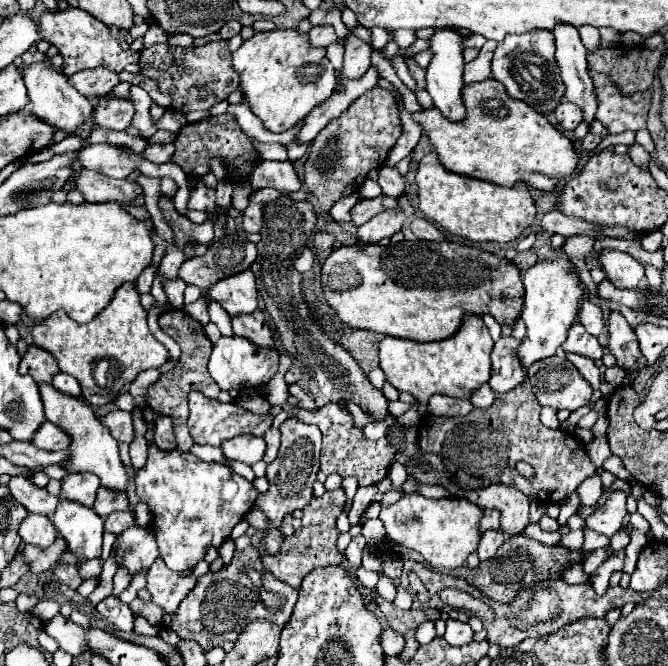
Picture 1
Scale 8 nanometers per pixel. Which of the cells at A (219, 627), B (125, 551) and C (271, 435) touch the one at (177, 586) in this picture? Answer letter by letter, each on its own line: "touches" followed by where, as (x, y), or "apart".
A: touches (186, 595)
B: touches (152, 563)
C: apart

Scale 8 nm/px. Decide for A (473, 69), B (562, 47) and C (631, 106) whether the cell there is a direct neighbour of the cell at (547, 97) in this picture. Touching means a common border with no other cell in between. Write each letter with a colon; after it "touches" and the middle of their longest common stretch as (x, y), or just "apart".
A: touches (491, 59)
B: touches (558, 65)
C: apart

